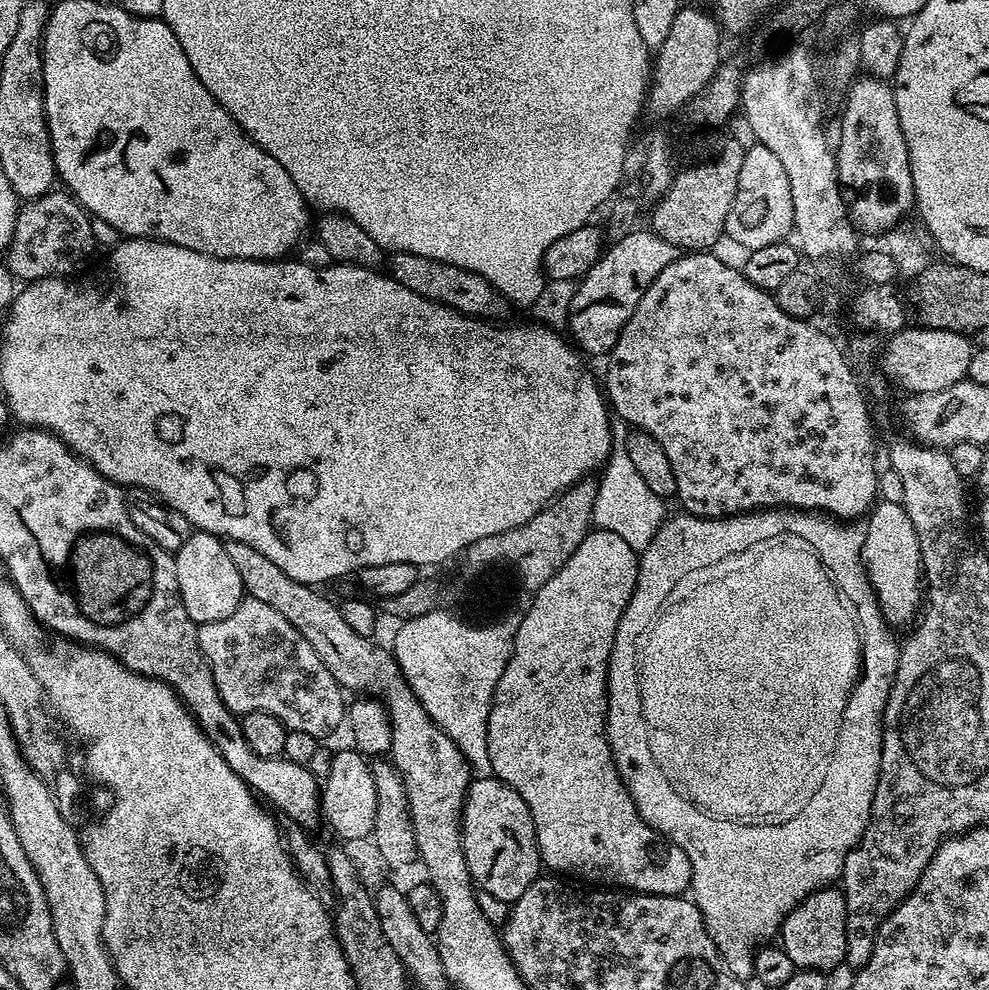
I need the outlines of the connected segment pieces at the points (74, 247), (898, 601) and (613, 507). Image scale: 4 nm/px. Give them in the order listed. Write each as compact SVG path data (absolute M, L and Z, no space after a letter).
M51 190L20 204L14 234L6 249L8 275L17 281L75 277L72 275L91 258L96 248L96 232L88 213L75 196L59 191Z
M895 499L883 500L873 504L867 513L868 525L864 528L864 545L860 548L860 556L864 559L863 571L864 568L868 571L871 591L879 600L883 615L895 625L910 619L916 607L918 612L922 604L920 543L914 522L910 522L910 514L906 514L903 503Z
M622 444L612 446L603 472L598 490L592 496L592 524L596 528L610 530L625 539L632 549L642 552L657 539L664 518L665 501L639 477L630 454Z

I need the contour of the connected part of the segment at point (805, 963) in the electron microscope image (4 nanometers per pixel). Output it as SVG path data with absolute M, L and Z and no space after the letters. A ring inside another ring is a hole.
M829 886L807 896L780 925L778 940L797 969L829 970L843 965L846 954L846 902L843 891Z

